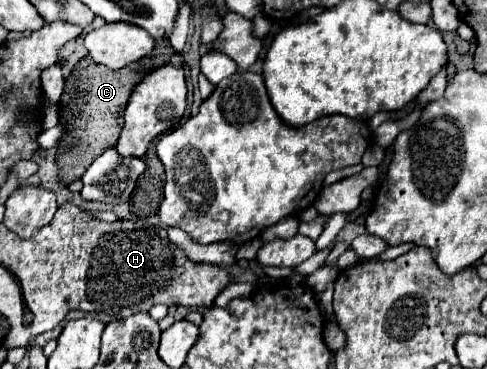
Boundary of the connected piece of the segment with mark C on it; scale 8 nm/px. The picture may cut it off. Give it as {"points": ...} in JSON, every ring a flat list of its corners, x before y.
{"points":[[85,56,71,72,71,76,65,80,65,90,61,98,61,110,59,114,69,120,69,114,75,112,77,120,71,120,71,126,67,126,67,134,61,138,57,148,57,162,61,168,61,182,71,184,79,180,89,168,89,164,101,156,107,148,115,146,121,134,121,116,127,106,127,100,135,86,141,82,141,76,145,76,143,62,125,66,121,70,105,68,103,64,97,64]]}

